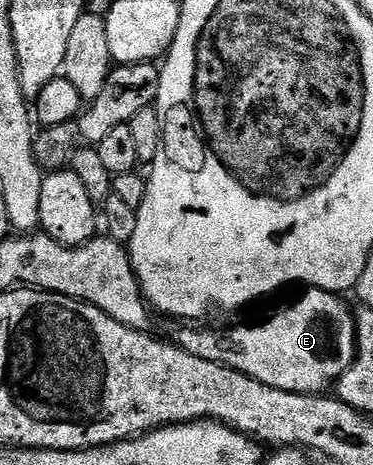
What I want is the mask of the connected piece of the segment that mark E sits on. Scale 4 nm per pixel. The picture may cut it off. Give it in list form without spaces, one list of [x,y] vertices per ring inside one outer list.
[[[309,289],[304,292],[306,295],[302,299],[297,299],[290,305],[286,311],[278,313],[274,319],[269,319],[266,323],[257,323],[254,327],[233,327],[230,331],[212,331],[211,328],[205,327],[209,325],[181,325],[174,335],[171,335],[172,342],[176,343],[178,347],[182,347],[187,353],[191,353],[195,357],[203,357],[203,361],[215,361],[222,363],[224,367],[235,369],[239,373],[243,373],[247,377],[251,377],[255,381],[259,381],[263,385],[271,385],[275,389],[283,389],[284,391],[294,391],[300,395],[319,395],[328,392],[330,388],[336,384],[345,370],[353,364],[353,358],[357,356],[357,328],[355,326],[354,316],[349,315],[349,307],[344,303],[340,294],[331,291],[319,291],[316,289]]]

